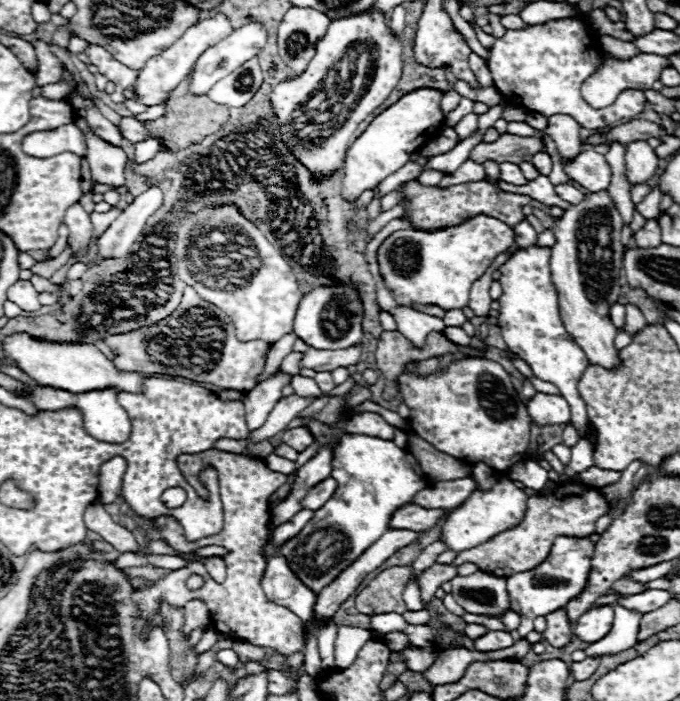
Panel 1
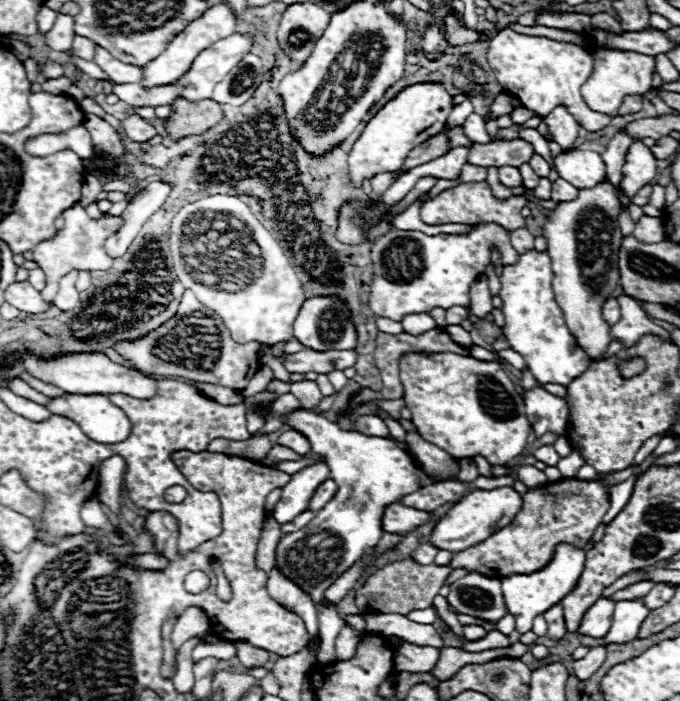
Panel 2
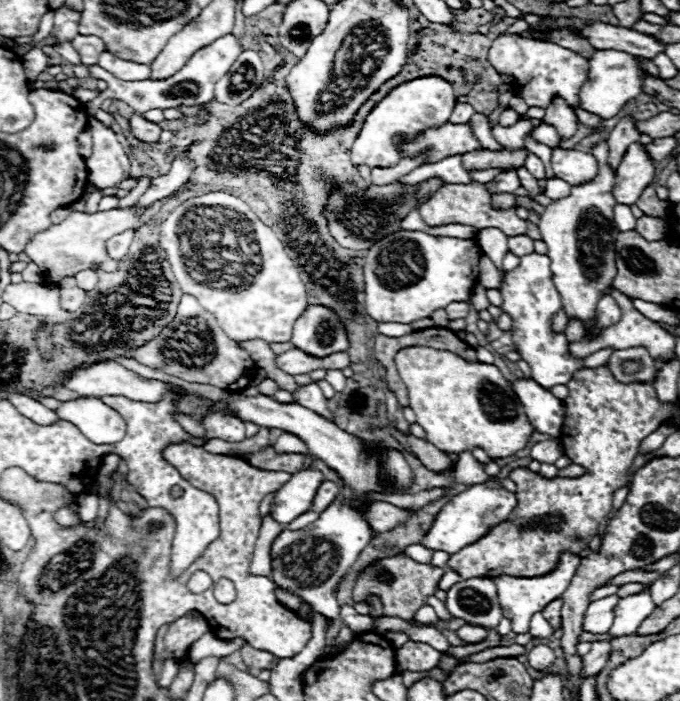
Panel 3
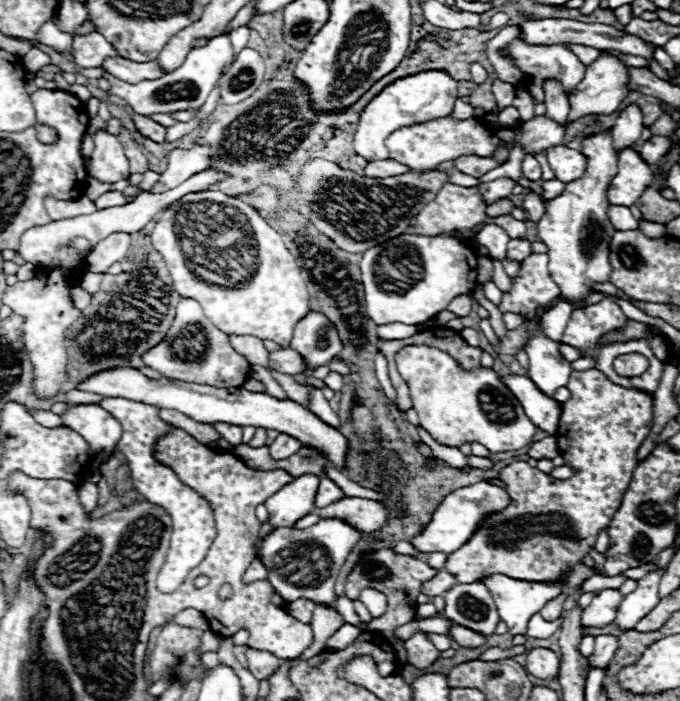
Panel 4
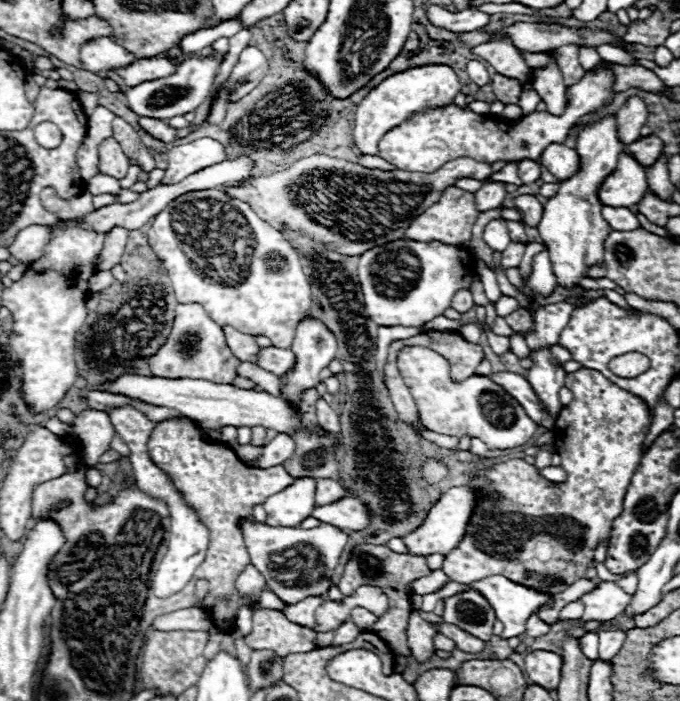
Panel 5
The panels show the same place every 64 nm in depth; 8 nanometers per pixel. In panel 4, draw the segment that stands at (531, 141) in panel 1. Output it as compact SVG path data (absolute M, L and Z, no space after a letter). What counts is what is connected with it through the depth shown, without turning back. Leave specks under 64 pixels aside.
M460 156L454 160L454 166L458 172L480 178L486 172L490 172L492 168L498 166L498 162L494 158L478 158L478 156Z

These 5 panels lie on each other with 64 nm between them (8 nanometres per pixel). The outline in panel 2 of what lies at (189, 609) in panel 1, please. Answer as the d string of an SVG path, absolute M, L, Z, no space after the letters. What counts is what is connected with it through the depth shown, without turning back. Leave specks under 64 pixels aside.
M188 608L178 616L178 622L174 624L174 630L170 634L172 646L178 650L186 640L190 638L204 638L210 632L210 620L206 618L202 608Z

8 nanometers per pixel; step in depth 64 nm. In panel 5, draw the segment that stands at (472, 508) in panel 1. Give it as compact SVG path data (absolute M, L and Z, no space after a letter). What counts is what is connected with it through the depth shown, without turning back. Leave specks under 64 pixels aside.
M454 486L438 498L438 504L434 504L434 508L430 508L426 520L418 526L418 530L402 536L402 542L406 544L410 554L418 554L418 556L448 554L462 540L466 524L472 516L472 508L474 508L474 492L468 486Z

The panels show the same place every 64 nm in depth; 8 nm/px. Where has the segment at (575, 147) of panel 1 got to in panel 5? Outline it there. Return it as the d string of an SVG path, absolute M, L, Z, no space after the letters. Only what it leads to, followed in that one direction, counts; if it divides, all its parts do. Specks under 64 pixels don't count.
M550 60L550 64L546 64L544 68L532 72L532 88L546 102L548 112L562 114L566 106L566 84L556 60Z

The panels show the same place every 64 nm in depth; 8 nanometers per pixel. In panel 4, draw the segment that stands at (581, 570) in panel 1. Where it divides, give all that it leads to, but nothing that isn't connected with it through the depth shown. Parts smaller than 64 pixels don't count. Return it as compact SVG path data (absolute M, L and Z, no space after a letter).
M494 574L484 580L490 594L494 596L498 616L506 622L512 636L526 634L528 620L544 608L546 602L556 598L562 592L560 584L538 584L514 580L504 574Z

